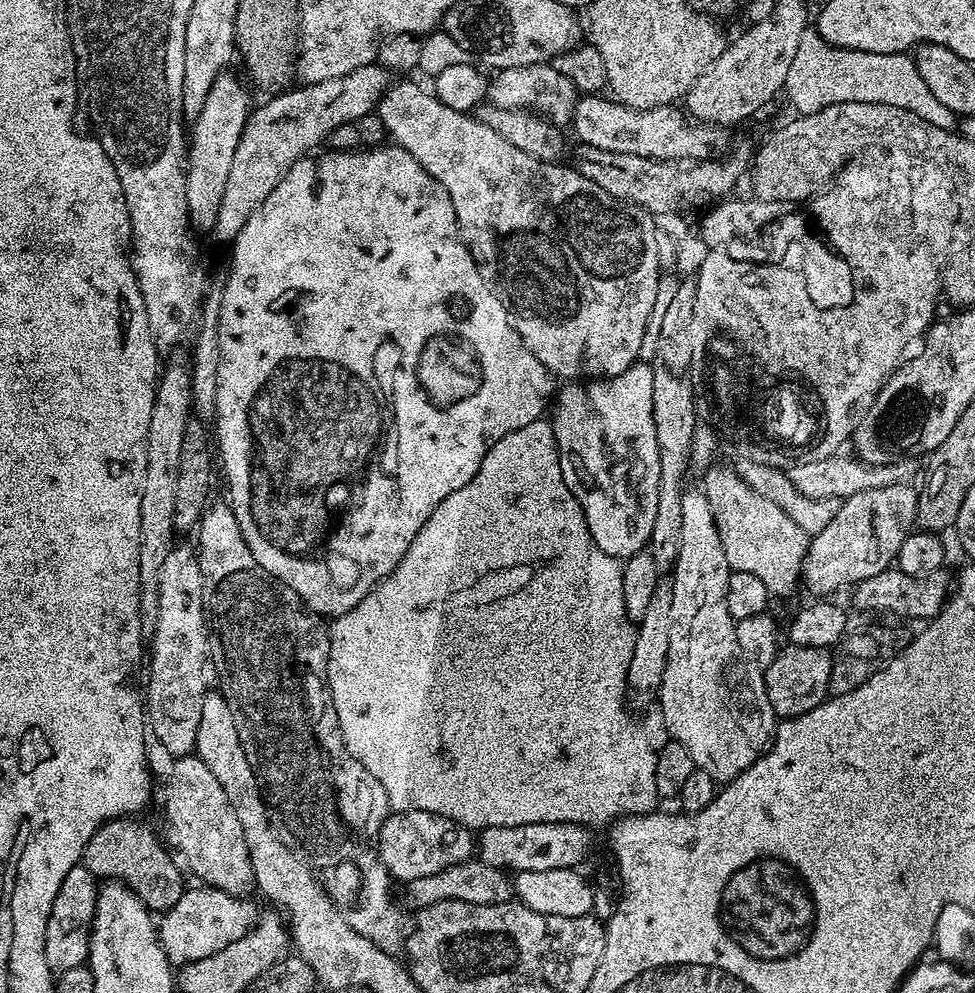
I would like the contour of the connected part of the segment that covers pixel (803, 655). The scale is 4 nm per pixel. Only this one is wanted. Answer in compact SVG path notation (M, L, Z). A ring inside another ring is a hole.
M789 643L787 647L781 647L775 658L763 669L766 698L770 698L770 706L780 718L806 714L824 703L830 696L828 687L832 652L826 648L798 646L793 643Z

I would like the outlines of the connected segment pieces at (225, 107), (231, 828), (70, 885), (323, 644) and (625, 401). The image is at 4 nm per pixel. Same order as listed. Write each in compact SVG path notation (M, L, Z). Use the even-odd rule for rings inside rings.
M221 74L210 87L201 113L191 121L190 139L186 144L186 206L191 227L197 233L211 233L215 227L218 210L225 193L226 178L243 128L249 118L250 105L244 88L232 76ZM200 231L200 232L199 232Z
M189 754L186 756L181 756L179 758L173 759L172 763L172 773L168 776L168 785L164 788L164 816L168 819L168 836L172 839L171 847L175 849L178 853L180 851L179 859L183 861L186 865L188 863L187 871L197 876L197 881L203 882L209 888L220 889L223 892L230 893L231 896L245 897L249 895L248 892L255 889L255 881L252 879L252 863L250 862L250 854L246 850L246 838L242 838L242 825L238 823L238 814L234 814L234 806L230 806L230 798L226 798L226 790L222 790L222 786L218 783L218 778L214 778L212 771L206 767L206 762L202 762L200 757L195 754Z
M83 866L72 868L70 874L62 878L62 886L58 890L58 898L54 898L46 926L46 962L52 967L53 973L64 973L87 961L89 941L92 938L92 919L96 914L97 891L98 878Z
M213 503L210 510L205 511L200 517L198 533L200 532L200 548L196 552L196 561L200 563L202 570L202 594L204 595L204 614L206 617L206 627L214 641L214 656L216 652L216 672L220 675L219 691L224 697L226 706L230 706L230 718L234 718L234 730L238 730L238 742L242 750L246 750L246 762L250 762L250 770L254 770L256 781L260 787L260 792L264 796L264 805L268 808L268 819L272 822L272 827L276 829L278 838L294 855L303 860L308 865L308 869L316 875L316 879L323 884L332 897L334 906L350 922L362 938L374 942L374 946L385 950L396 950L392 948L401 947L402 933L405 931L404 924L400 921L400 912L392 902L388 894L388 884L390 877L388 871L384 869L384 864L378 859L378 852L374 845L377 843L380 827L384 824L390 814L386 790L382 790L382 782L370 774L349 752L346 742L342 738L342 730L338 722L338 714L332 705L332 691L328 685L328 655L330 654L330 638L328 637L329 625L315 612L309 612L304 603L300 601L300 595L290 586L286 586L281 580L273 580L272 576L262 566L258 566L258 558L250 554L250 546L240 533L240 527L236 521L236 515L227 503Z
M637 362L617 376L565 384L550 408L562 478L580 503L598 550L626 561L641 551L640 540L651 541L654 514L658 514L659 446L652 413L652 369Z

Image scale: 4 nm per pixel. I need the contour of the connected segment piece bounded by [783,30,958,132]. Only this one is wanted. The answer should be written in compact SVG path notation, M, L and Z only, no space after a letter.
M815 30L802 34L802 42L798 42L798 54L794 54L794 62L790 62L790 74L786 76L783 91L788 92L789 102L800 114L821 112L826 106L842 102L870 102L877 106L898 106L902 110L910 110L918 118L930 122L930 126L938 126L947 132L953 131L958 124L956 114L946 110L946 106L934 98L930 86L922 82L922 74L918 74L916 61L911 55L903 52L870 54L853 48L839 48L828 44Z

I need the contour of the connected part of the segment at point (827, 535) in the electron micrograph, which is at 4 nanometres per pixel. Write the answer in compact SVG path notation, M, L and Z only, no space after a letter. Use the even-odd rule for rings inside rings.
M908 482L878 486L870 490L862 490L853 496L843 497L838 514L826 525L817 536L811 537L808 553L804 556L802 580L809 584L817 593L817 597L824 598L835 588L843 584L855 586L861 584L866 578L874 578L874 574L882 574L893 567L896 551L906 542L909 532L916 524L916 506L918 503L917 489L912 489Z

